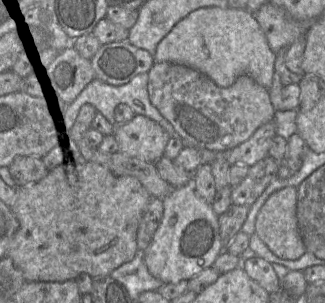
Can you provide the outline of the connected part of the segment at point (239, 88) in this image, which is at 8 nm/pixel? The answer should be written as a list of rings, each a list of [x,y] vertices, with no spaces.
[[[155,62],[148,72],[147,88],[150,102],[169,121],[182,141],[199,150],[224,152],[232,149],[275,117],[276,110],[268,89],[247,74],[240,75],[230,87],[222,88],[188,66]]]

